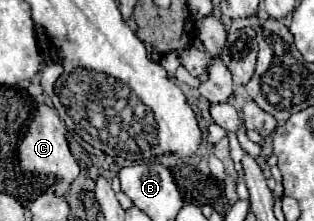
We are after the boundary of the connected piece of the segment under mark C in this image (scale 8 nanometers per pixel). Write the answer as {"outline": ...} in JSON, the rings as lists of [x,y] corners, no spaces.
{"outline":[[[47,105],[37,107],[37,111],[29,123],[29,129],[21,141],[21,147],[19,147],[17,169],[21,173],[29,173],[29,175],[53,175],[57,179],[55,195],[59,195],[59,197],[65,197],[65,193],[69,191],[73,181],[79,177],[79,165],[67,147],[65,127],[53,107],[47,107]]]}

